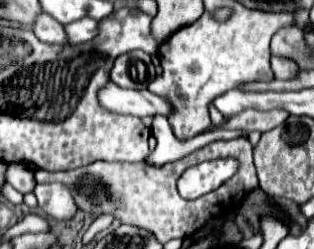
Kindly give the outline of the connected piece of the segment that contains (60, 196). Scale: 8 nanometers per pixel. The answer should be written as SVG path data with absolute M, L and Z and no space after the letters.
M38 184L34 194L40 210L52 220L70 220L76 214L76 204L64 184Z

